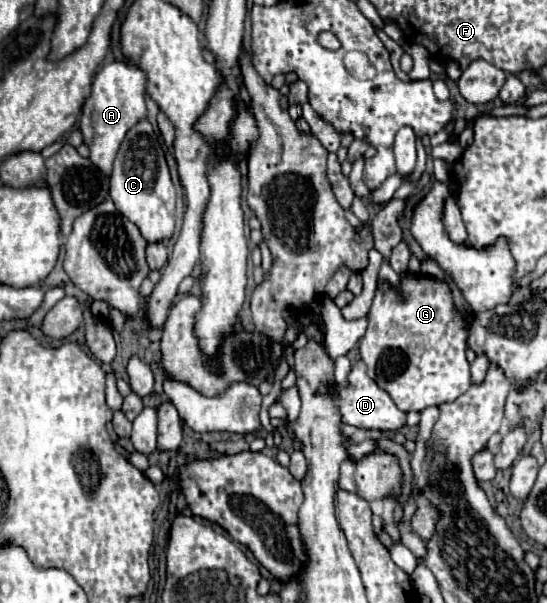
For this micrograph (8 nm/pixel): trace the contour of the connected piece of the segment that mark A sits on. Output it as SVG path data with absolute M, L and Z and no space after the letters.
M128 62L106 64L94 78L92 94L86 98L80 116L80 132L84 136L84 144L90 148L90 160L110 176L114 156L126 136L126 132L146 116L146 76L140 68Z

